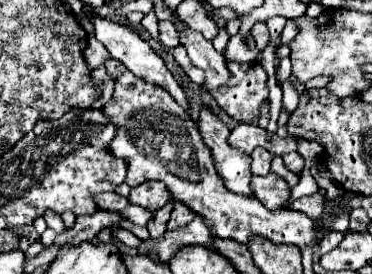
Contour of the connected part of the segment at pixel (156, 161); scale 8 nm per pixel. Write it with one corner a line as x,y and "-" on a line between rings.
106,59
104,67
116,81
112,99
102,107
102,113
116,127
108,151
126,161
126,183
130,187
142,185
144,181
162,181
170,197
202,217
210,233
218,239
232,239
246,245
250,237
256,235
272,243
296,247
312,245
316,241
316,225
304,213
294,209
268,211
256,197
238,195
224,187
196,123
166,89
132,75
122,63
116,63
116,59

